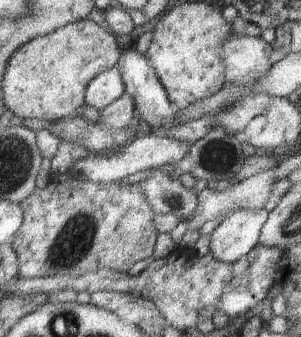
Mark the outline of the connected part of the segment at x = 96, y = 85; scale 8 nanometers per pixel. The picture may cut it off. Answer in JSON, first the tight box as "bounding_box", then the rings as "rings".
{"bounding_box":[85,67,128,112],"rings":[[[114,67],[110,71],[98,75],[90,83],[85,96],[85,104],[102,112],[126,93],[128,92],[126,83],[124,83],[124,77],[122,77],[120,69]]]}

